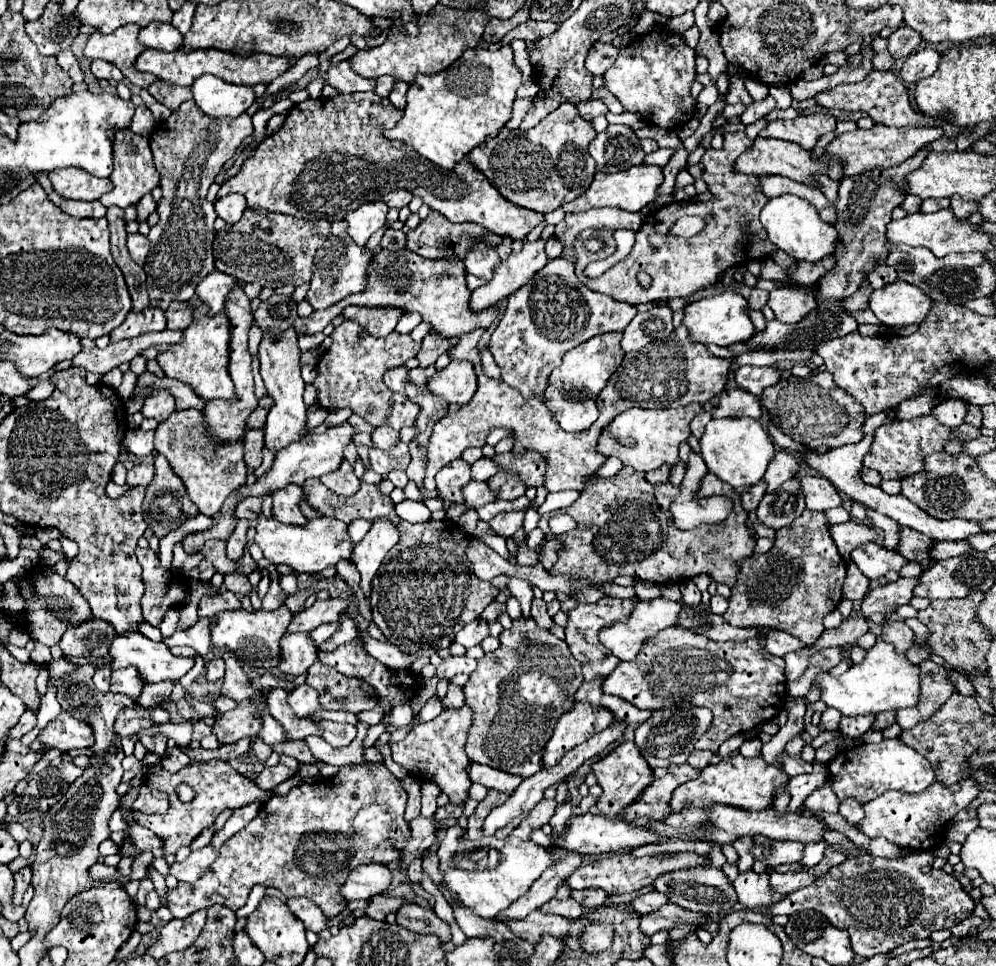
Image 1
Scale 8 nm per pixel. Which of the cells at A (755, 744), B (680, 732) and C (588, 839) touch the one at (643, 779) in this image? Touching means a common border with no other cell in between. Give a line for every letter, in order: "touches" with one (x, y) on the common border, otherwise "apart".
A: apart
B: touches (642, 755)
C: touches (609, 816)

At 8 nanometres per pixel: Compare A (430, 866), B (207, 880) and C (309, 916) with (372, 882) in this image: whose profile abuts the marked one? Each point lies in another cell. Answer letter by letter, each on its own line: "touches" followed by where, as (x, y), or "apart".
A: apart
B: touches (350, 871)
C: apart

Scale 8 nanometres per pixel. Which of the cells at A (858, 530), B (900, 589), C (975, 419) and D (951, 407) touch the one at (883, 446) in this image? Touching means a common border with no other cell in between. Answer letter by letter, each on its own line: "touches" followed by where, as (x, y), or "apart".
A: apart
B: apart
C: touches (972, 425)
D: touches (943, 423)

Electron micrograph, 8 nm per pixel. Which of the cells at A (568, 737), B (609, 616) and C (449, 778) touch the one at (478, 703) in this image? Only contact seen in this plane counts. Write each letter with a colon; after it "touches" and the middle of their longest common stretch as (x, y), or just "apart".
A: touches (551, 734)
B: touches (570, 652)
C: touches (467, 732)

